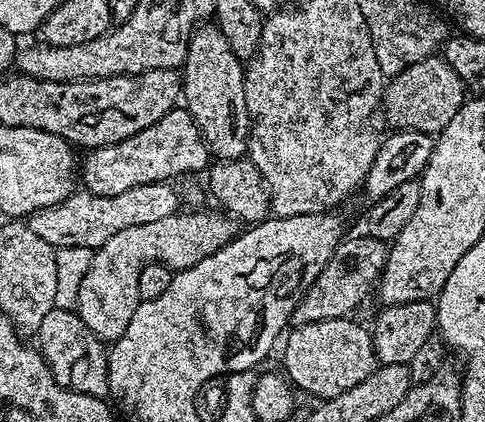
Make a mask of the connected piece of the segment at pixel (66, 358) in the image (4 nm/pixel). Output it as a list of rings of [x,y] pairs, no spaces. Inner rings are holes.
[[[54,307],[46,314],[38,330],[38,350],[48,362],[48,368],[54,373],[58,385],[71,391],[93,395],[104,399],[108,395],[108,353],[105,340],[99,339],[82,321],[75,310]]]

